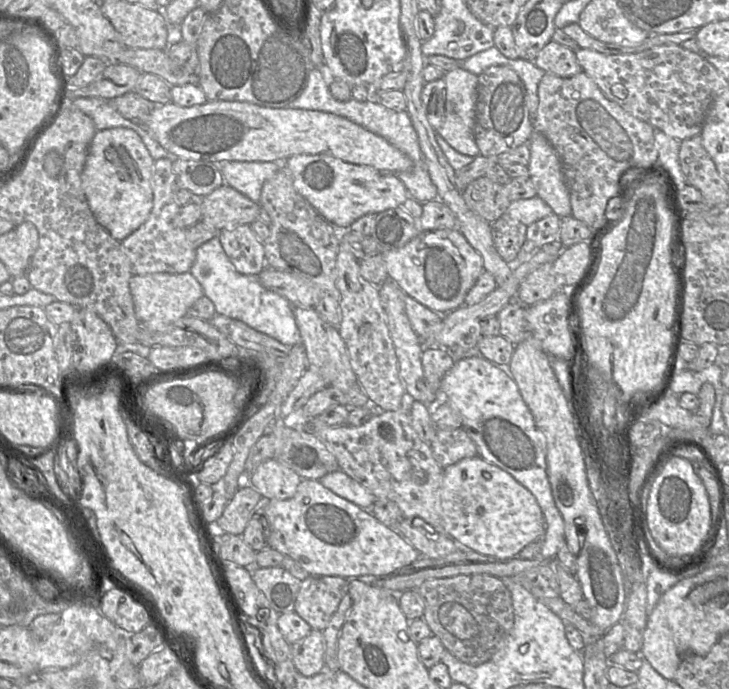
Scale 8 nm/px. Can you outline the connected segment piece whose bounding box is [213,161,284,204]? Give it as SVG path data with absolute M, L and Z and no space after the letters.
M219 161L213 163L221 171L225 184L257 204L260 204L264 182L284 167L284 162Z

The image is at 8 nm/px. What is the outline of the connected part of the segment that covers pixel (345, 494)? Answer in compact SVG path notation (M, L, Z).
M340 469L325 475L319 481L325 488L363 509L370 509L376 501L371 492Z

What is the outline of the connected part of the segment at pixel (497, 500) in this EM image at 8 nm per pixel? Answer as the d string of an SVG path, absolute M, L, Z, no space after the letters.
M479 455L443 468L440 503L445 532L461 548L509 560L538 538L544 541L545 520L533 494Z

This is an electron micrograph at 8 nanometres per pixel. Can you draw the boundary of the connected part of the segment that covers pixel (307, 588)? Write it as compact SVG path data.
M307 576L301 581L294 612L313 630L323 631L348 593L348 582L339 576Z

